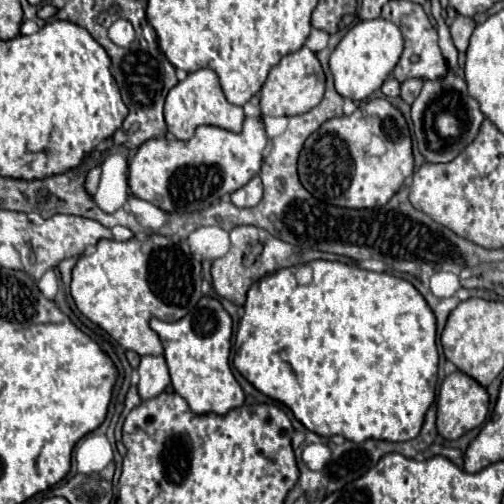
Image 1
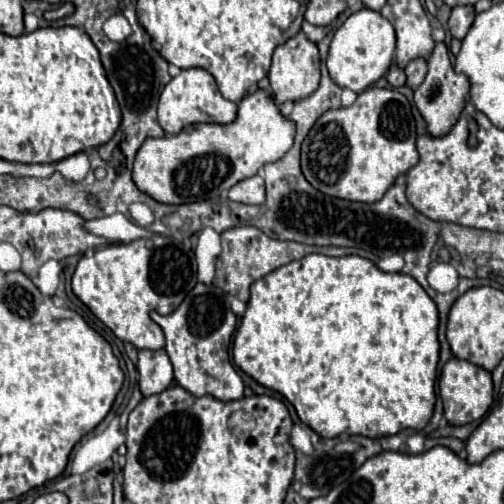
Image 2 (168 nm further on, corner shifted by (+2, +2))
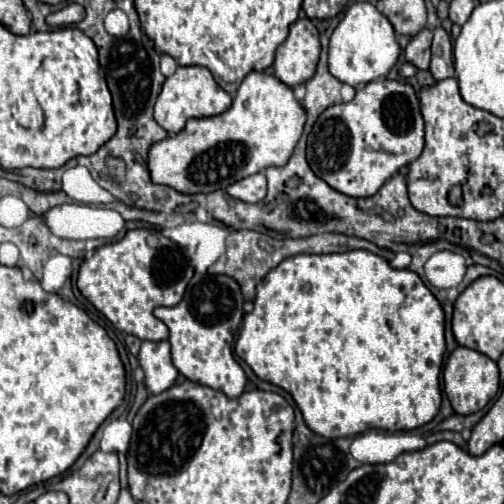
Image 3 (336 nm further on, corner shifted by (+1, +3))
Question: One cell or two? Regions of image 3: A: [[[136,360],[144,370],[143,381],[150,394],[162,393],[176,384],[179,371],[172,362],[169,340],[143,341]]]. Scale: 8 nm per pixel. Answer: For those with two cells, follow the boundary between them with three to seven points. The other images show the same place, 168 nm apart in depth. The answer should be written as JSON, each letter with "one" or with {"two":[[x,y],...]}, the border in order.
{"A":"one"}

